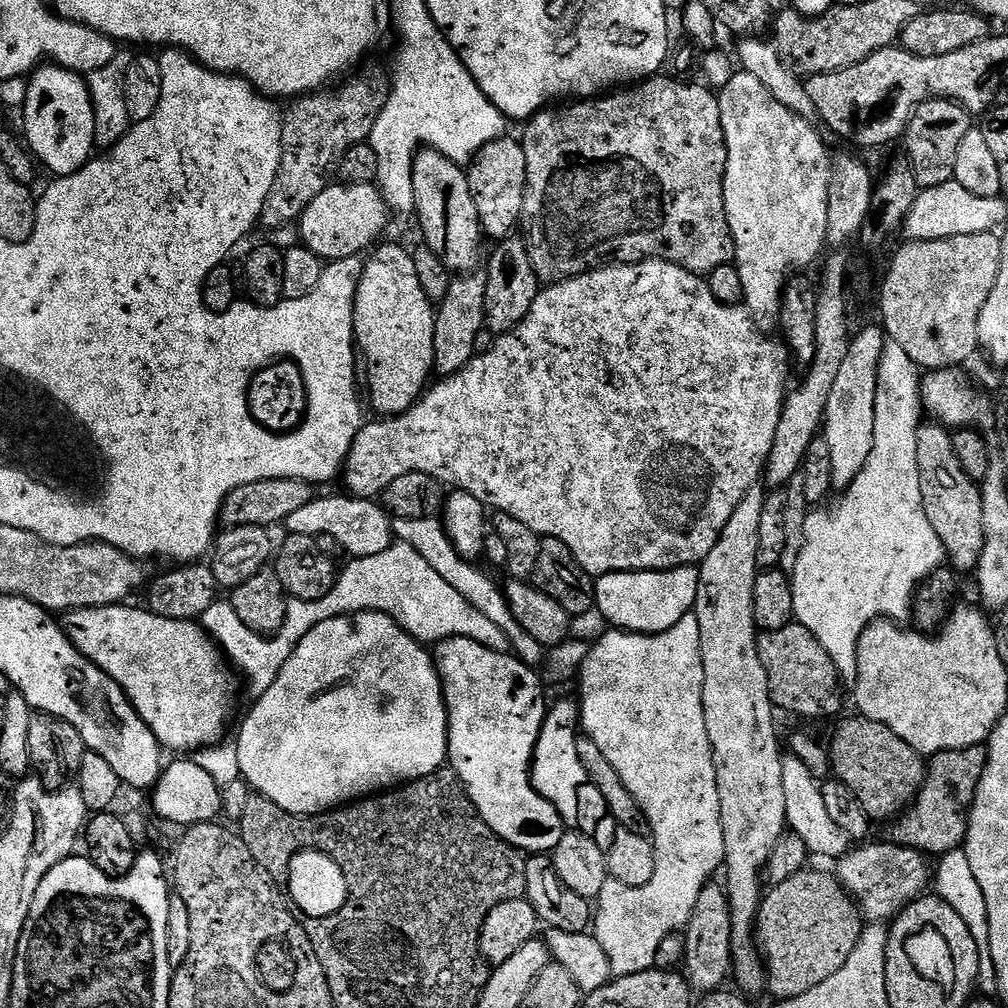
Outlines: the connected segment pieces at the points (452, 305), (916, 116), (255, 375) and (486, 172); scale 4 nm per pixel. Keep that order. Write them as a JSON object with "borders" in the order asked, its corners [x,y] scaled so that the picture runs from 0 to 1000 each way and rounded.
{"borders":[[[[479,269],[457,273],[449,277],[442,296],[436,299],[433,311],[433,343],[431,365],[438,374],[458,368],[473,352],[474,331],[482,324],[482,284],[484,275]]],[[[920,99],[908,109],[901,122],[901,130],[895,143],[901,146],[899,157],[905,163],[907,177],[914,187],[935,185],[935,181],[946,178],[946,161],[950,157],[950,145],[954,145],[958,133],[966,126],[965,112],[959,111],[946,99]]],[[[278,349],[278,353],[266,353],[262,361],[250,365],[246,381],[242,382],[242,404],[254,425],[269,429],[295,429],[306,425],[306,413],[310,413],[310,381],[306,381],[306,369],[294,353]]],[[[497,137],[481,145],[462,167],[466,192],[470,192],[470,204],[474,204],[479,233],[489,234],[492,240],[504,237],[513,229],[520,208],[522,149],[515,138],[504,138]]]]}

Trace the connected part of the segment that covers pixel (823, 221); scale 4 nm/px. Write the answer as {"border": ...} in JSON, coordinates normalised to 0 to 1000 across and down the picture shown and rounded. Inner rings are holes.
{"border":[[[737,69],[726,74],[718,87],[713,88],[712,98],[716,109],[716,127],[722,145],[722,161],[720,163],[720,173],[718,174],[718,199],[720,200],[720,210],[724,220],[726,235],[730,241],[730,257],[728,259],[732,272],[736,272],[736,288],[738,289],[738,302],[743,310],[758,313],[773,314],[776,310],[776,295],[778,293],[778,283],[782,281],[784,275],[791,268],[798,268],[801,262],[806,262],[810,257],[814,257],[813,249],[819,246],[820,238],[820,188],[824,175],[825,155],[821,147],[817,144],[817,139],[805,127],[806,123],[801,118],[785,111],[775,101],[769,99],[764,89],[752,81],[752,77]]]}

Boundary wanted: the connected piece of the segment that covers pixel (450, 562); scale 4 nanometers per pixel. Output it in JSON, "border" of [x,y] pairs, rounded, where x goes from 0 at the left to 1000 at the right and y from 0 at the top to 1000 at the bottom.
{"border":[[[427,512],[403,514],[402,516],[390,515],[389,526],[396,539],[411,542],[411,546],[415,546],[415,550],[419,550],[419,554],[423,554],[423,558],[427,558],[428,563],[434,569],[438,569],[438,574],[446,577],[446,581],[450,581],[450,585],[454,585],[454,589],[458,589],[458,593],[462,593],[462,597],[466,597],[471,603],[478,605],[478,609],[482,609],[482,613],[486,613],[486,617],[490,617],[500,626],[507,646],[515,654],[521,657],[532,657],[528,655],[536,655],[542,650],[540,640],[535,639],[530,633],[526,633],[526,629],[522,629],[522,625],[518,625],[518,621],[514,621],[504,600],[504,595],[500,592],[499,582],[495,578],[492,580],[478,564],[472,563],[476,562],[467,556],[459,556],[452,549],[452,544],[444,533],[444,527],[440,524],[439,515]]]}

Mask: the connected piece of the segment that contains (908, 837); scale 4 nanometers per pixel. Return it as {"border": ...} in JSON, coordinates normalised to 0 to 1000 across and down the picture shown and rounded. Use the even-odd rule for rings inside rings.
{"border":[[[976,738],[928,747],[919,758],[917,781],[896,809],[884,818],[884,836],[906,841],[921,851],[932,851],[948,841],[955,841],[956,834],[960,832],[960,810],[979,759],[980,743]]]}

